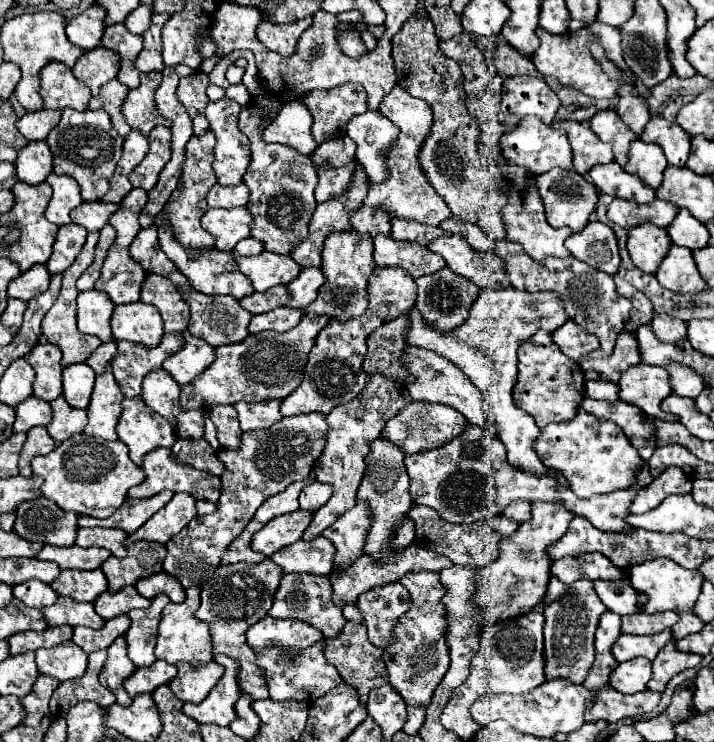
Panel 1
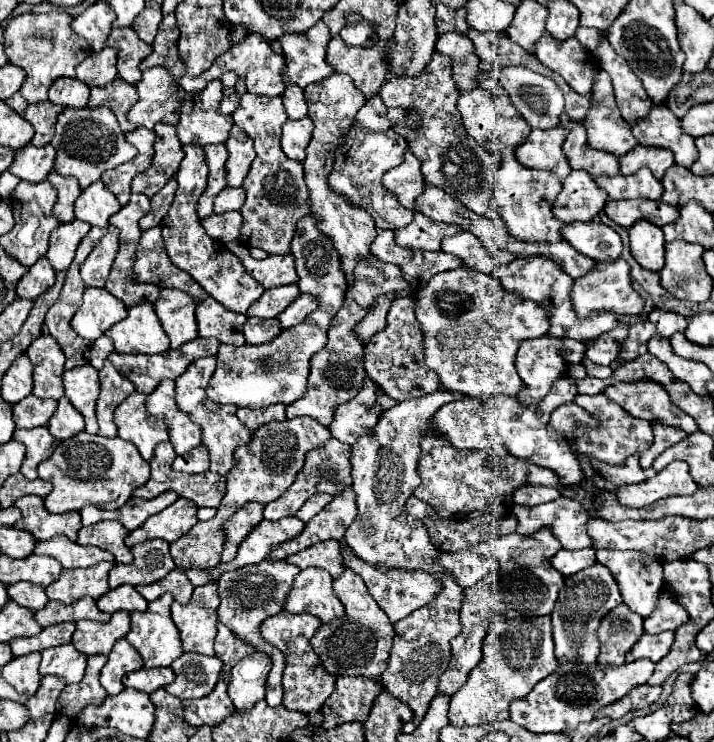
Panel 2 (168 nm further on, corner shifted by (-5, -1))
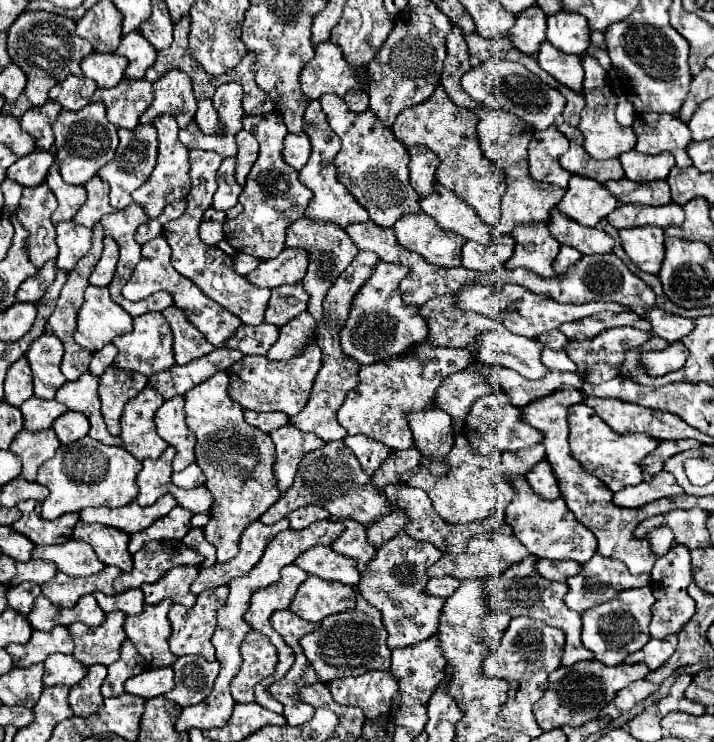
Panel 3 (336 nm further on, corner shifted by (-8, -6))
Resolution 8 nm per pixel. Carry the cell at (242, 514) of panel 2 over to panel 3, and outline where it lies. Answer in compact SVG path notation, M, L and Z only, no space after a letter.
M216 372L210 376L210 380L198 384L198 388L192 388L186 392L184 400L184 412L186 412L186 424L190 430L196 434L196 462L202 468L206 476L206 486L214 496L214 506L210 510L210 522L206 524L206 540L216 546L218 550L218 562L226 562L238 554L238 544L240 536L246 530L248 524L254 520L260 520L260 516L280 498L280 492L276 488L276 480L272 474L272 464L274 464L274 444L272 438L264 432L258 432L258 428L250 426L244 416L242 408L234 402L230 402L228 394L228 374L226 372Z

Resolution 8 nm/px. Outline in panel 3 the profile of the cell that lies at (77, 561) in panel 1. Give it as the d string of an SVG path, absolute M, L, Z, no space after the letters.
M68 540L62 546L36 546L32 558L42 558L54 562L60 572L68 576L92 576L94 572L102 572L106 564L94 556L94 550L86 542Z

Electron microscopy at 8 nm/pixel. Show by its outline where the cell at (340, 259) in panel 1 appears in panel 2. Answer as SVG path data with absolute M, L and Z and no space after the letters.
M335 73L331 79L325 79L321 85L311 85L305 89L305 101L309 107L309 119L313 121L313 139L307 147L307 159L303 161L305 169L305 183L309 189L309 201L311 201L311 213L317 219L317 229L323 231L327 237L333 239L335 249L341 255L341 263L345 269L345 277L351 279L351 267L355 267L355 259L369 255L371 239L375 237L375 223L371 215L363 207L351 205L343 195L335 193L327 185L327 175L331 173L331 163L335 159L335 151L339 143L343 141L343 131L355 121L357 111L367 101L357 87L353 85L349 75Z

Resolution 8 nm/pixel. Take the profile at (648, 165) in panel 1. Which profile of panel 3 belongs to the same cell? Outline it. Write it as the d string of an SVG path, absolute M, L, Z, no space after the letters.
M630 150L620 156L620 162L624 168L624 176L628 180L650 182L650 180L666 180L670 168L674 166L674 156L670 152L650 156Z

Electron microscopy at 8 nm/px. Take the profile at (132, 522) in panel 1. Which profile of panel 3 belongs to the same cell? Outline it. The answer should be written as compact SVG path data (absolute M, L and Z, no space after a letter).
M166 494L162 498L158 498L156 504L152 506L138 506L136 502L130 502L122 508L86 508L80 512L80 520L84 524L104 524L104 526L112 526L118 530L124 530L126 534L134 534L140 532L144 528L148 528L152 522L156 522L158 518L166 516L178 502L174 500L174 496Z

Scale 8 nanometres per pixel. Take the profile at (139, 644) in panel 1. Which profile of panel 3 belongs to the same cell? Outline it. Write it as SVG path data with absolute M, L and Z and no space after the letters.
M162 600L154 606L144 606L144 612L138 616L128 616L124 622L124 632L128 640L136 646L140 656L146 660L148 668L166 668L176 662L176 656L170 652L170 620L168 612L172 600Z

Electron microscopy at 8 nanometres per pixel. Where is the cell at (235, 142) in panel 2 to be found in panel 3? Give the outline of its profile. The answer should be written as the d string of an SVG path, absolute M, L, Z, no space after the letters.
M240 130L236 134L236 142L238 142L238 156L236 156L236 182L240 186L244 186L246 182L246 176L248 172L252 170L256 158L258 158L258 140L246 132L246 130Z

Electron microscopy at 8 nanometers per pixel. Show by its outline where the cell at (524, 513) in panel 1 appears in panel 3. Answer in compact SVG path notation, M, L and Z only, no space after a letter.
M542 460L534 470L530 470L526 480L530 488L534 488L534 492L538 492L538 496L542 496L544 500L556 500L560 496L558 480L546 460Z

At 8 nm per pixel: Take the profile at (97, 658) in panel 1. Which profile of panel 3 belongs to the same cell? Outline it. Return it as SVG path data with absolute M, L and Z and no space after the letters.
M90 666L88 674L84 680L80 680L78 686L72 688L70 692L70 708L74 712L74 716L90 716L94 712L98 712L104 704L104 698L100 694L100 684L106 678L106 666Z

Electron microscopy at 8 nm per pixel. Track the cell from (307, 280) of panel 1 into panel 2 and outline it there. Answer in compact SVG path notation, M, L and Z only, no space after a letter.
M301 295L299 299L295 299L295 303L291 303L291 307L287 307L283 313L279 313L279 325L281 329L289 329L297 323L301 323L311 309L315 309L315 299L311 299L311 295Z

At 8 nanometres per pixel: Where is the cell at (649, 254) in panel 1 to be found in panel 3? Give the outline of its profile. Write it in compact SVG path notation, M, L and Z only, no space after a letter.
M628 228L620 230L622 246L630 260L650 274L658 274L664 260L664 230L662 228Z

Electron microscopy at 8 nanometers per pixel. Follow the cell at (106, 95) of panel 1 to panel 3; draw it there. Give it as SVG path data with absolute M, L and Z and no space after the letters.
M120 80L112 88L96 88L92 102L102 102L108 110L108 120L126 130L138 126L140 114L152 102L152 84L148 80Z

